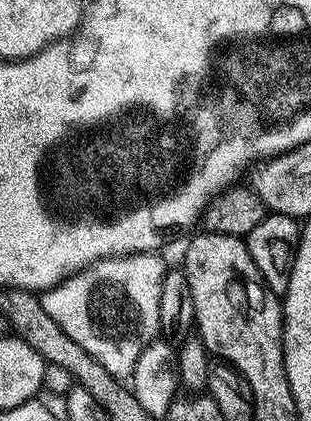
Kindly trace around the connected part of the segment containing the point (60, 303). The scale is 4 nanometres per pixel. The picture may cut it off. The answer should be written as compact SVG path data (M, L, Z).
M132 252L128 256L112 256L109 260L97 260L89 268L83 268L73 276L54 285L53 288L39 293L42 306L82 350L103 366L107 372L117 378L131 377L134 366L138 362L138 354L144 347L157 339L161 331L160 299L162 298L162 278L166 271L166 263L156 252Z

